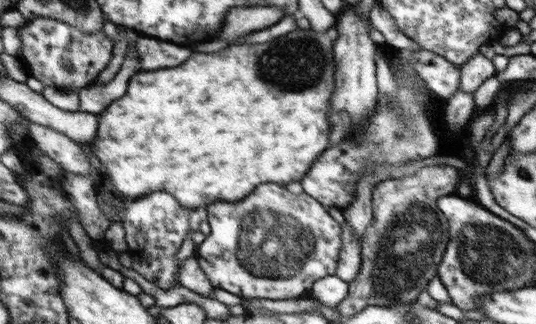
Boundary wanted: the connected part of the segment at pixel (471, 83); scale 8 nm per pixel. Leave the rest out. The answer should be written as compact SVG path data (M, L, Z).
M476 53L466 64L460 67L458 91L473 94L475 91L481 90L486 80L497 74L492 60L488 60L480 53Z

